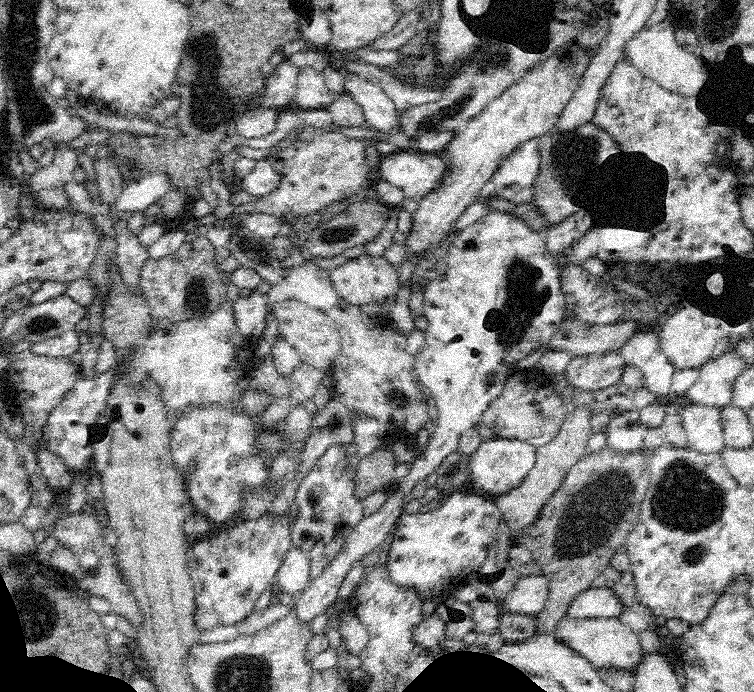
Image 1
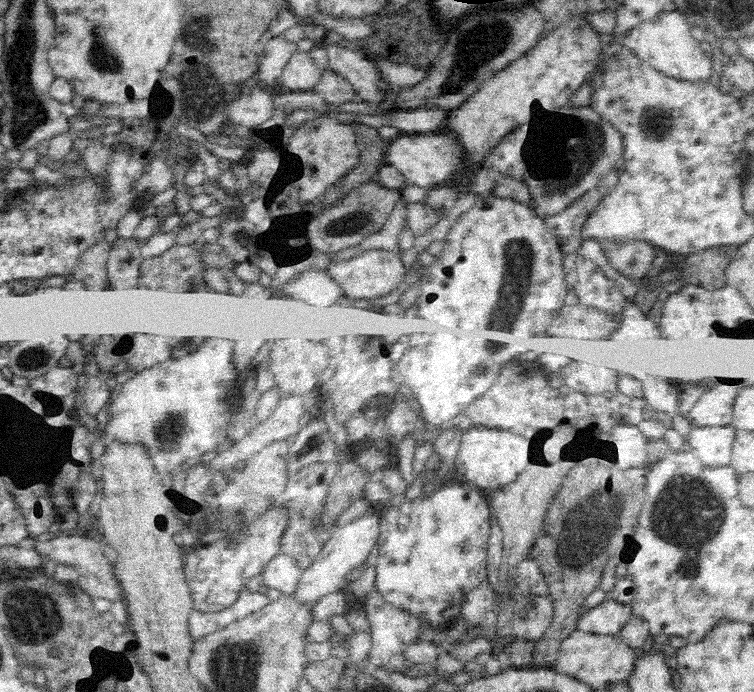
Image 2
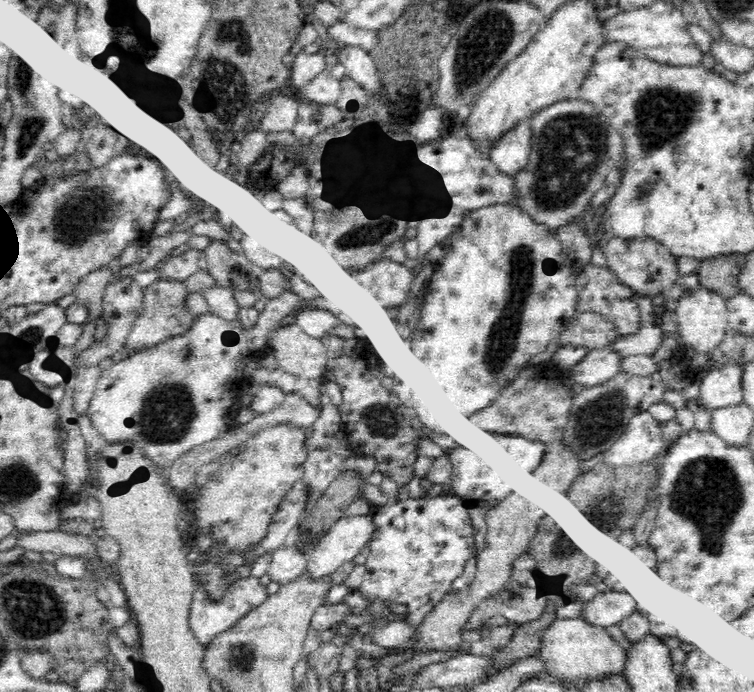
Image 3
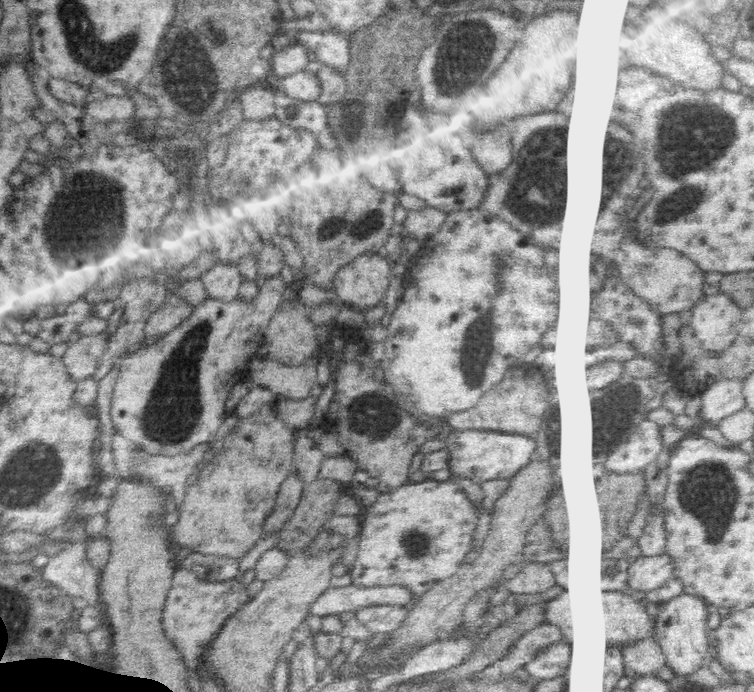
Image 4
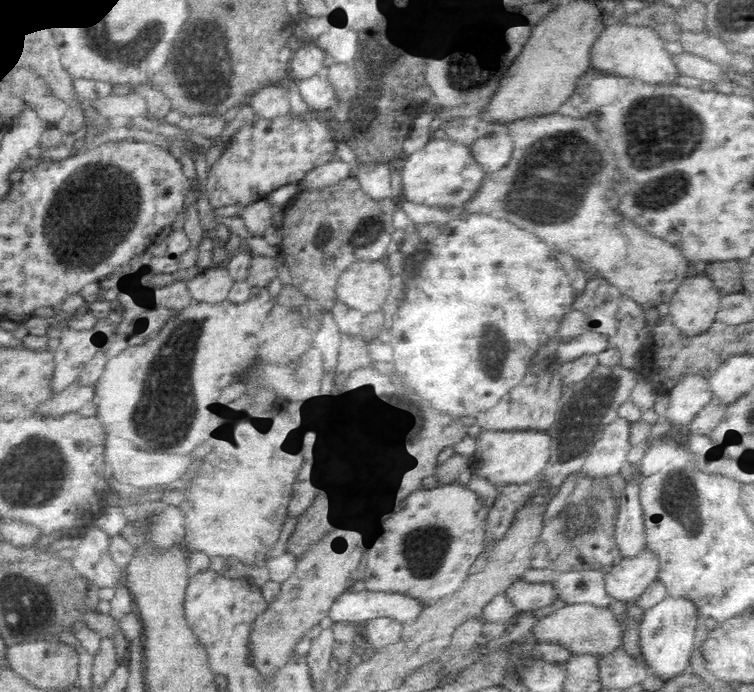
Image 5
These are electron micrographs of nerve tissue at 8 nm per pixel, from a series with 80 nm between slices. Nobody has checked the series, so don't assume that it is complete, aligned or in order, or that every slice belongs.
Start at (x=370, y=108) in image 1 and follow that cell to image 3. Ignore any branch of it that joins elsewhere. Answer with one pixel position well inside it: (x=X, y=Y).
(x=357, y=62)

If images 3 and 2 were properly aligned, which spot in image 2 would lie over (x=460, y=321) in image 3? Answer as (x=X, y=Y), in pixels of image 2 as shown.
(x=454, y=312)

